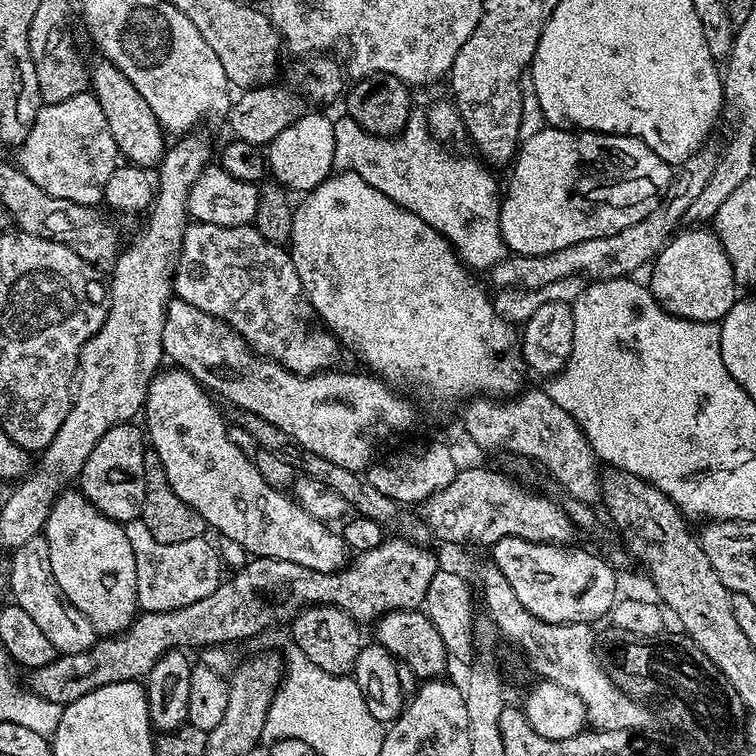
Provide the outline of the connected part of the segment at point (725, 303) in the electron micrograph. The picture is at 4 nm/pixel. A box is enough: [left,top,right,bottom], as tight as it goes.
[650,226,738,324]

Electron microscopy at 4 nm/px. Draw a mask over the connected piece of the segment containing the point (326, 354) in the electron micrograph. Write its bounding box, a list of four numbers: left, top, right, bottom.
[173,222,341,376]

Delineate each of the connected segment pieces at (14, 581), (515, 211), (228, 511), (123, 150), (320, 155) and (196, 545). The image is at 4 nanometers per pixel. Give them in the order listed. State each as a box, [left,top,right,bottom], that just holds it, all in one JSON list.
[[8,535,98,654],[500,126,674,256],[142,366,350,572],[90,58,166,170],[266,112,335,194],[124,517,222,612]]

